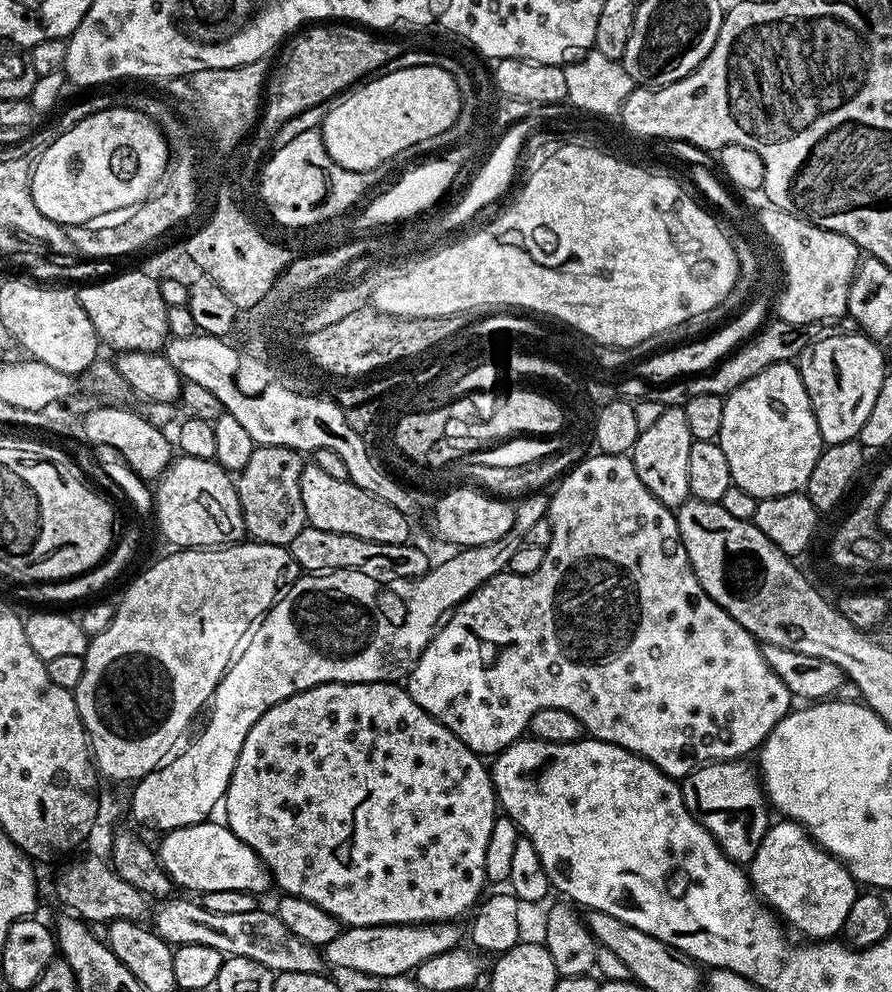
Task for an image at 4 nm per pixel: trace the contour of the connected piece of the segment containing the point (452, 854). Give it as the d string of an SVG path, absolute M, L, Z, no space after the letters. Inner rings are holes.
M396 682L319 684L316 688L308 688L266 710L266 714L262 714L262 718L258 718L258 722L250 726L250 734L246 734L246 742L242 742L234 774L230 778L222 801L222 812L223 808L223 819L228 829L238 838L242 838L242 842L246 842L250 850L256 852L257 858L271 872L275 887L281 888L281 893L306 898L306 902L322 906L322 910L326 910L326 914L340 921L341 925L353 928L383 924L438 924L444 921L459 921L459 916L464 911L467 913L485 891L484 855L490 842L490 830L498 815L492 773L486 767L485 761L466 747L453 732L446 730L446 726L442 726L433 716L426 714L426 710L422 710L422 706L414 702L407 687Z

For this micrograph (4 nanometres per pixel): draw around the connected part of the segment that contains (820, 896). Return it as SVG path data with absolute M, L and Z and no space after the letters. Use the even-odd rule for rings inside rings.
M784 818L781 824L773 823L762 838L758 850L750 865L750 879L757 896L776 913L777 917L789 929L797 928L801 937L811 938L819 942L835 937L846 922L846 914L850 914L850 906L854 906L854 898L858 895L858 882L849 874L843 860L837 860L829 852L825 852L815 840L809 836L804 825Z

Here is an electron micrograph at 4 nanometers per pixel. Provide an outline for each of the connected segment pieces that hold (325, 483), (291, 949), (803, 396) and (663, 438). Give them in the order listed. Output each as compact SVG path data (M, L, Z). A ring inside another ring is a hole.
M314 462L305 463L300 475L300 493L302 506L306 510L306 521L318 530L330 530L334 534L354 534L354 538L366 538L379 544L409 543L409 517L404 516L394 506L382 502L382 498L374 498L374 494L366 494L349 479L330 478L326 470L322 470Z
M168 898L157 903L160 905L157 906L156 913L153 911L150 916L150 924L156 935L170 945L211 946L213 950L223 952L225 956L254 958L254 962L262 962L262 966L274 973L299 970L305 974L314 974L321 971L322 956L317 945L298 938L298 934L286 927L275 911L214 914L203 908L195 899L176 899Z
M792 362L775 364L729 392L722 410L722 430L718 443L722 446L722 454L726 454L733 485L746 490L746 494L755 496L757 501L807 489L814 462L818 462L825 442L820 436L799 367Z
M668 406L648 429L640 432L630 453L634 470L638 470L638 478L642 478L642 486L646 486L646 490L650 490L650 494L654 494L658 502L673 510L681 508L690 498L687 469L692 442L690 426L686 426L683 407Z

